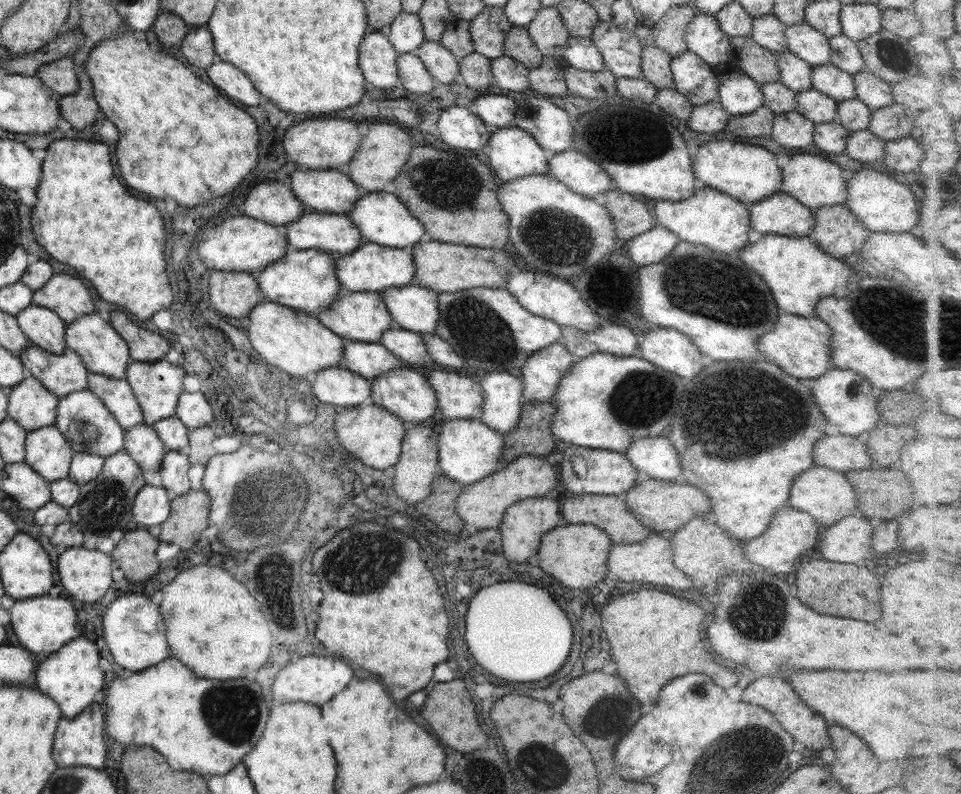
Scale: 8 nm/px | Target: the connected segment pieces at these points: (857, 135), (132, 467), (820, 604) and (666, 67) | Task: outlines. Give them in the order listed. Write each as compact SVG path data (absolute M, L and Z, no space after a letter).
M867 129L852 131L846 138L846 145L842 154L847 154L859 162L882 160L884 156L885 141L871 134Z
M124 450L104 458L101 472L93 480L80 485L77 500L67 510L69 520L83 532L83 548L111 553L116 541L131 529L131 508L136 492L144 485L141 468Z
M809 560L803 564L799 563L795 568L795 588L797 588L796 596L799 602L807 604L807 608L819 614L843 616L843 618L865 620L865 622L875 622L881 616L879 582L875 580L875 574L865 568L831 561Z
M642 47L640 69L642 77L647 79L656 89L673 89L670 71L671 57L657 47Z

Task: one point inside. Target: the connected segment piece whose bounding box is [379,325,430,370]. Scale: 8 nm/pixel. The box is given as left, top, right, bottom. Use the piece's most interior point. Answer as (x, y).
(408, 346)

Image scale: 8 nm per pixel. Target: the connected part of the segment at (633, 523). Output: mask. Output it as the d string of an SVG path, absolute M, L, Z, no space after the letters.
M567 493L565 501L561 504L560 516L569 524L591 524L607 532L609 540L613 543L631 544L638 543L649 534L651 530L645 528L637 518L628 510L624 494L618 495L594 495L587 493Z

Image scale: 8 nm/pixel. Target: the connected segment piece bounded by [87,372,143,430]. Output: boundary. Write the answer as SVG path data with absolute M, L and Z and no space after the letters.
M88 372L87 390L101 400L123 430L143 423L138 402L124 379L111 379Z

